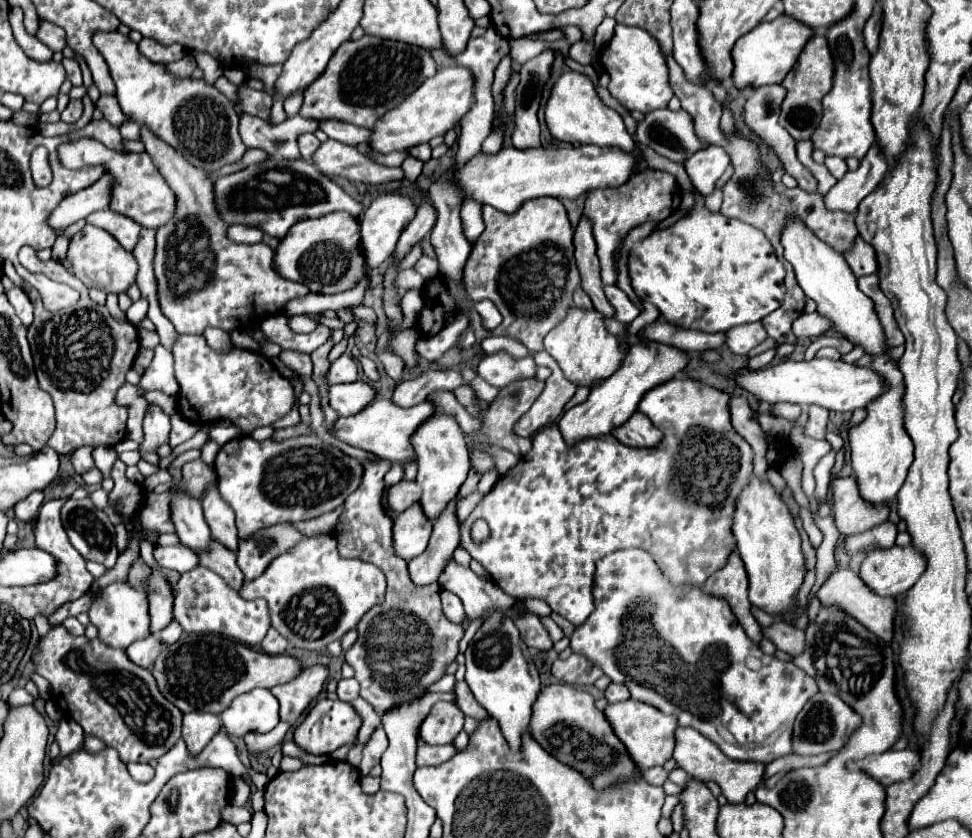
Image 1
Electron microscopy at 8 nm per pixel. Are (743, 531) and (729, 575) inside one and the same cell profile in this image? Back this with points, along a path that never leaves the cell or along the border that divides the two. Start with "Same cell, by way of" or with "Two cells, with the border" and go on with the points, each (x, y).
Two cells, with the border (737, 549), (737, 551), (740, 553), (742, 562), (744, 562), (744, 566), (747, 572), (747, 577), (749, 580), (749, 599), (753, 605)

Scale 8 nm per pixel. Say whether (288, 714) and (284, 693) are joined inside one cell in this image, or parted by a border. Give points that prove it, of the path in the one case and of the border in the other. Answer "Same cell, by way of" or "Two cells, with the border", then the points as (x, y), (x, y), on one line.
Same cell, by way of (285, 705)

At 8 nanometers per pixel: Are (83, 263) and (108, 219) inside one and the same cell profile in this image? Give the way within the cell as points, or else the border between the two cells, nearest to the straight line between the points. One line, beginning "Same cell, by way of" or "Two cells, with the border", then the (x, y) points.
Two cells, with the border (87, 223), (103, 228), (106, 232), (112, 234), (128, 252), (132, 251)

